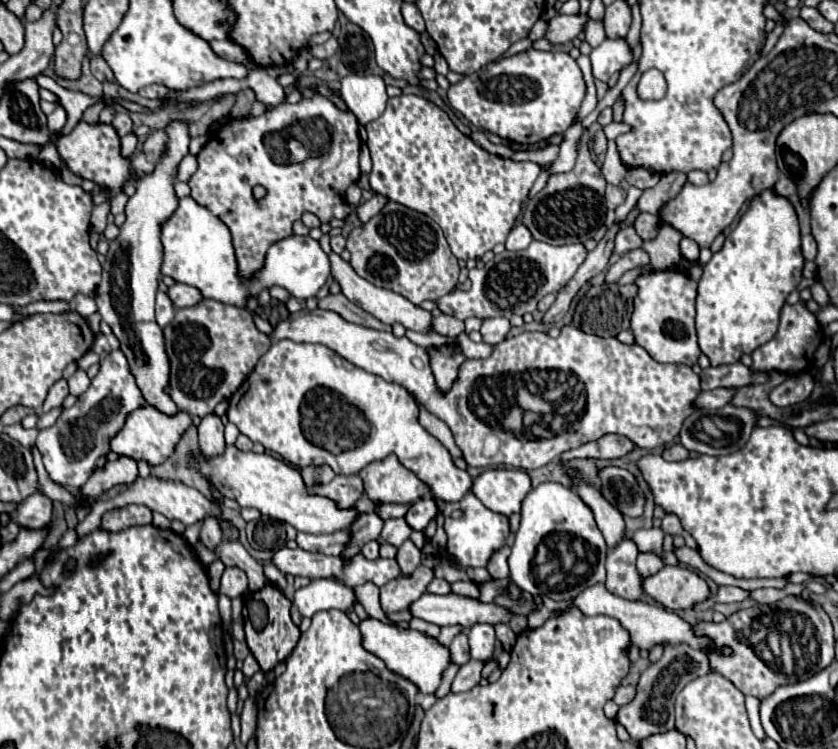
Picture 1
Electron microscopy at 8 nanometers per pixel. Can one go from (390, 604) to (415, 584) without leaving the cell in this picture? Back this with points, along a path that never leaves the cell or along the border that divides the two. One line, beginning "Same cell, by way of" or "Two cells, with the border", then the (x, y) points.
Same cell, by way of (404, 597)

